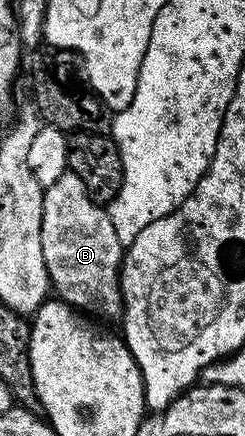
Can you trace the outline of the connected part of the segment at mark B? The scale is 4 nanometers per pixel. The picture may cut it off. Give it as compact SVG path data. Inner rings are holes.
M64 172L54 186L44 189L42 202L42 258L46 258L46 270L55 295L65 304L81 313L93 312L96 316L116 316L122 312L118 273L124 260L125 245L121 244L114 222L110 222L107 207L96 204L90 198L82 178L73 172Z

